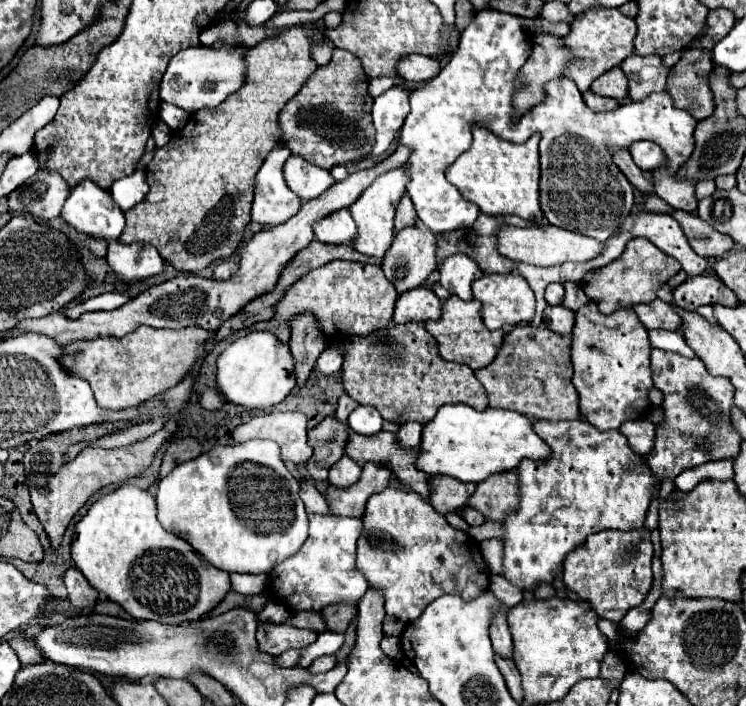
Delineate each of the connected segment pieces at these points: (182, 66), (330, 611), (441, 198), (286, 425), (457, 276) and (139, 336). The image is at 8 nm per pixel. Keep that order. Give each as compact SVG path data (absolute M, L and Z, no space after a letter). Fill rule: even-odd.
M192 46L178 52L166 68L160 84L160 98L168 104L180 106L186 112L198 112L200 108L214 108L224 102L230 94L242 88L246 76L244 48L206 48Z
M330 604L322 610L326 626L330 632L346 632L348 624L356 616L358 608L352 608L352 604Z
M486 8L484 12L476 12L474 20L462 32L456 54L434 80L416 88L412 96L404 86L392 86L374 100L372 118L376 144L372 156L382 154L402 128L400 144L412 150L406 162L410 176L406 190L422 224L440 234L470 228L478 218L480 210L476 204L468 204L444 176L444 170L470 146L472 124L492 128L494 134L510 142L524 142L534 132L542 134L540 206L552 226L592 236L600 242L620 230L632 210L632 184L628 184L626 176L612 162L608 146L628 148L634 140L656 142L666 156L666 162L652 172L654 192L672 208L688 212L698 208L694 194L696 182L676 178L678 170L694 152L694 128L698 122L688 112L674 108L670 96L664 92L656 92L640 102L620 104L620 108L612 112L592 112L584 104L576 84L570 78L560 78L544 86L546 96L536 108L516 118L512 98L520 88L518 74L532 56L532 48L532 36L524 32L524 18ZM408 96L412 102L410 114Z
M272 412L250 418L232 430L234 442L248 442L252 438L274 440L282 450L284 462L304 464L312 456L306 442L306 416L300 412Z
M462 252L456 256L448 256L448 260L442 260L438 264L438 282L450 292L456 294L462 300L472 300L472 290L470 284L472 280L480 278L482 272L476 268L474 260L468 260Z
M140 326L124 338L108 336L68 344L64 348L66 352L62 356L62 366L70 374L90 382L100 408L122 410L140 406L142 402L148 402L154 396L176 386L184 376L192 372L200 348L210 338L214 338L214 334L196 326L180 330L156 330L150 326Z

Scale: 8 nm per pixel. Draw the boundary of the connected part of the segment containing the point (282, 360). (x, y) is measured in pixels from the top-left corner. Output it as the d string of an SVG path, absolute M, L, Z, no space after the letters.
M254 330L236 342L232 342L218 356L218 390L226 400L246 406L266 410L282 402L296 386L294 360L288 344L280 342L276 334L268 330Z

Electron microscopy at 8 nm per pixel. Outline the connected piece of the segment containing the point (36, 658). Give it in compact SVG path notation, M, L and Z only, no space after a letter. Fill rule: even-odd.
M16 636L16 638L10 640L10 646L16 650L22 666L30 666L30 664L44 662L42 656L40 656L40 652L38 652L36 646L32 644L32 638L20 638L20 636Z

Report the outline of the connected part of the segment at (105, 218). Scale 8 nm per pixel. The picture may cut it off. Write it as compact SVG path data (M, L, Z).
M90 178L74 186L60 216L76 230L106 240L118 240L124 230L124 212L112 200L112 194Z

